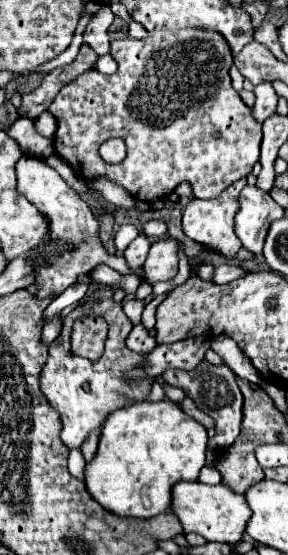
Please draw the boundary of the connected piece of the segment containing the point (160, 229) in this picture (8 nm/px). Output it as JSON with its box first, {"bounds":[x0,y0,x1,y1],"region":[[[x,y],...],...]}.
{"bounds":[143,221,167,239],"region":[[[147,221],[143,227],[143,233],[149,237],[159,237],[159,239],[165,237],[165,233],[167,233],[165,221]]]}

